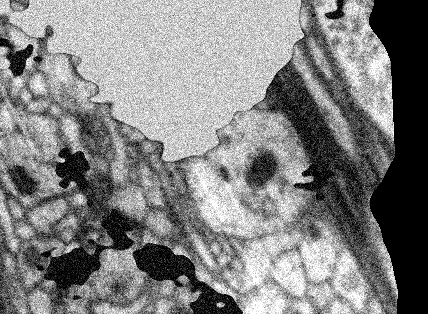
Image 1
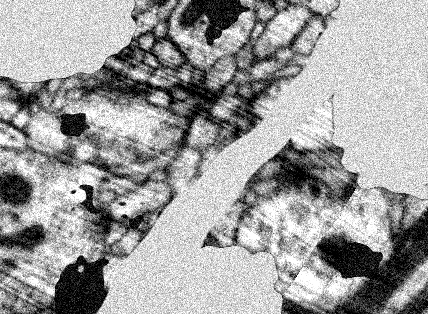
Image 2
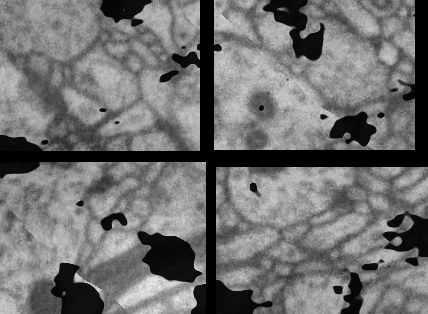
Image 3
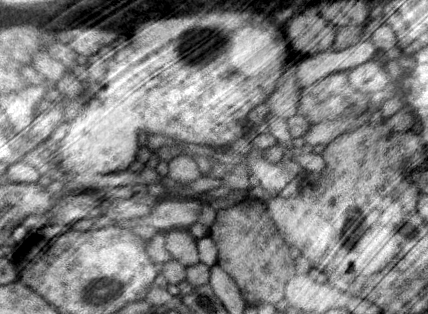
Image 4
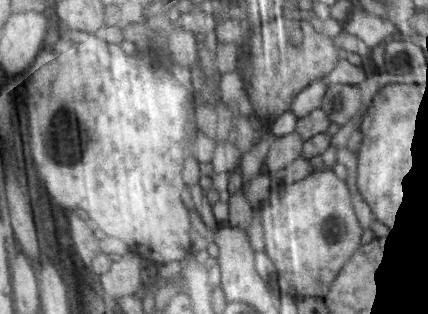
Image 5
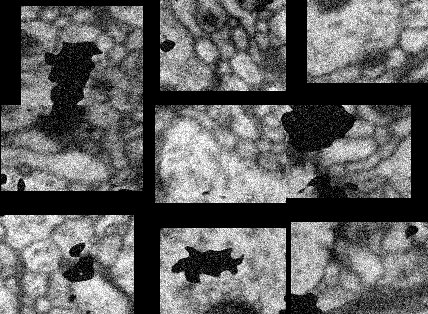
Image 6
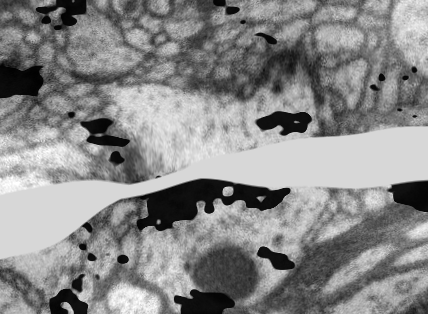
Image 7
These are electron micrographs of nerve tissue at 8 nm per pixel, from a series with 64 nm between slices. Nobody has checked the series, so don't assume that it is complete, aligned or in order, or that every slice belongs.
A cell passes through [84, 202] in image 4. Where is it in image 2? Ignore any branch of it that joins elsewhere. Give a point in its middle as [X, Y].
[280, 31]

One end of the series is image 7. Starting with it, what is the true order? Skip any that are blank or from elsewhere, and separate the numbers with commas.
7, 6, 5, 4, 3, 2, 1

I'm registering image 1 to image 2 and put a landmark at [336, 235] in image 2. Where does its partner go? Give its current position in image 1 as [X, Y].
[252, 159]

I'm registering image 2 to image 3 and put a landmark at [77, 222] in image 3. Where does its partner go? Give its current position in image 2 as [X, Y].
[382, 197]

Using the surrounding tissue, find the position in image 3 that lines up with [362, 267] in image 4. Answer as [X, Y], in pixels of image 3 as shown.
[248, 83]

